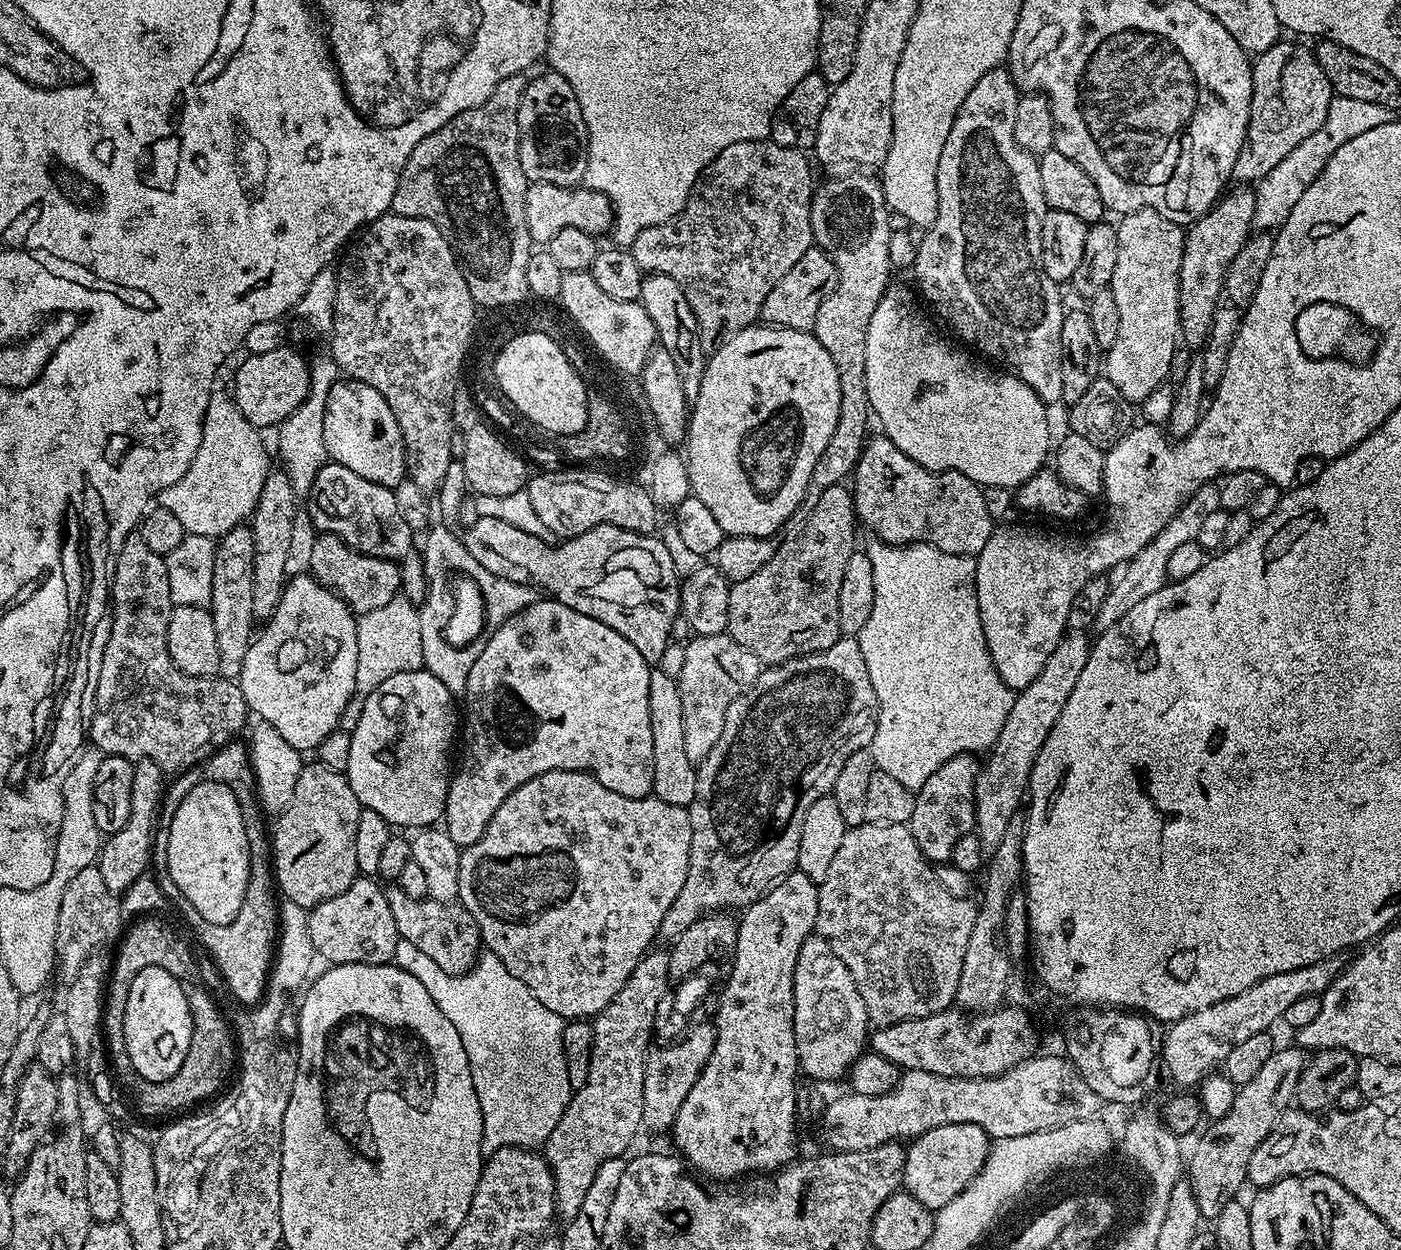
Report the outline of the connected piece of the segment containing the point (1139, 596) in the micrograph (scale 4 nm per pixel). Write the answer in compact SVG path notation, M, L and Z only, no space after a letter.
M1215 483L1204 484L1198 490L1194 490L1194 494L1188 497L1187 502L1176 511L1174 518L1170 518L1170 522L1166 522L1166 526L1162 530L1158 530L1158 534L1153 540L1146 542L1146 546L1142 546L1142 550L1138 550L1134 559L1123 565L1122 571L1119 573L1121 576L1117 580L1111 581L1106 594L1106 602L1102 602L1098 621L1099 627L1106 629L1114 626L1114 622L1118 622L1118 618L1125 616L1133 606L1138 606L1138 602L1143 602L1146 598L1150 598L1150 594L1162 590L1164 585L1169 583L1166 565L1174 549L1183 546L1185 542L1194 540L1198 534L1198 529L1202 527L1203 520L1209 514L1218 511L1221 511L1221 506L1218 502L1218 490Z

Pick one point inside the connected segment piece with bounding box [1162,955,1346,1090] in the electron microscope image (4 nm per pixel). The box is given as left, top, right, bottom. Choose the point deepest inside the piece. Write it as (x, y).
(1196, 1045)

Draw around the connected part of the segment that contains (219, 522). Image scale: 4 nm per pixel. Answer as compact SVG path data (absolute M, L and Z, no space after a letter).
M215 389L207 403L198 453L186 474L160 492L157 503L177 515L187 535L215 539L239 527L251 517L262 486L272 471L262 436L263 433L238 410L231 393Z

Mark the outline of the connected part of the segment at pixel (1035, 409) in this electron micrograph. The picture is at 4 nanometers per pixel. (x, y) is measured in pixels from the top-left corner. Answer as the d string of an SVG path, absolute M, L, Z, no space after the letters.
M893 283L882 294L882 298L878 302L878 310L874 310L874 318L870 318L870 330L866 334L866 394L868 395L868 401L875 419L880 419L880 424L884 427L881 428L883 435L888 436L890 442L894 442L894 446L898 446L898 450L902 450L902 454L914 458L914 462L918 462L923 468L931 468L933 472L962 473L964 477L970 478L984 488L994 485L1014 490L1028 481L1034 473L1041 471L1041 468L1045 465L1043 462L1047 452L1049 455L1052 441L1050 442L1050 422L1046 412L1048 411L1047 405L1038 398L1030 386L1026 386L1026 382L1022 382L1022 378L1012 375L1011 371L1008 370L997 370L979 359L976 359L977 361L971 360L963 352L965 349L960 348L955 348L946 337L939 336L936 333L935 326L920 313L920 308L916 305L916 300L912 297L910 289Z

